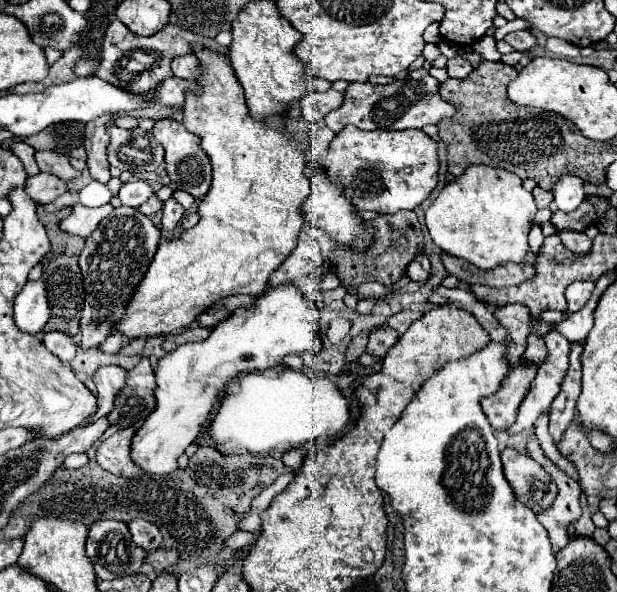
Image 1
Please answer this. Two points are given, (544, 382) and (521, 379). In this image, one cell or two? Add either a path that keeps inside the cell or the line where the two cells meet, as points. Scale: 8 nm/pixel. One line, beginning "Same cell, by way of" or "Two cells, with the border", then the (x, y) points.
Two cells, with the border (507, 430), (517, 420), (519, 407), (527, 396), (531, 383), (533, 383), (537, 376), (538, 369)

